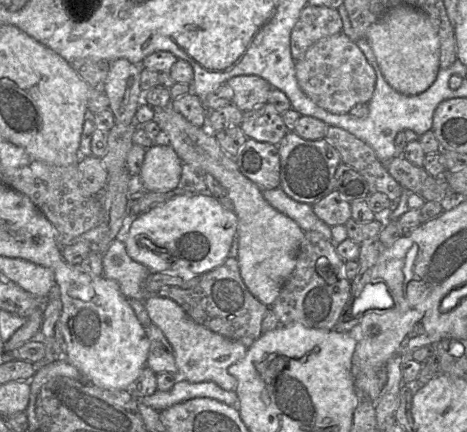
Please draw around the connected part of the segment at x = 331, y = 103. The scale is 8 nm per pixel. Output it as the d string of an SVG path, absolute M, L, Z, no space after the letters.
M340 32L314 43L296 62L296 78L305 95L329 112L348 114L358 103L368 103L376 85L376 73L356 42Z

